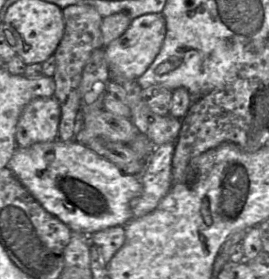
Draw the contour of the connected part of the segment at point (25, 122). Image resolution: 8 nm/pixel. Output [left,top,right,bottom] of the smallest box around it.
[16,97,61,148]

